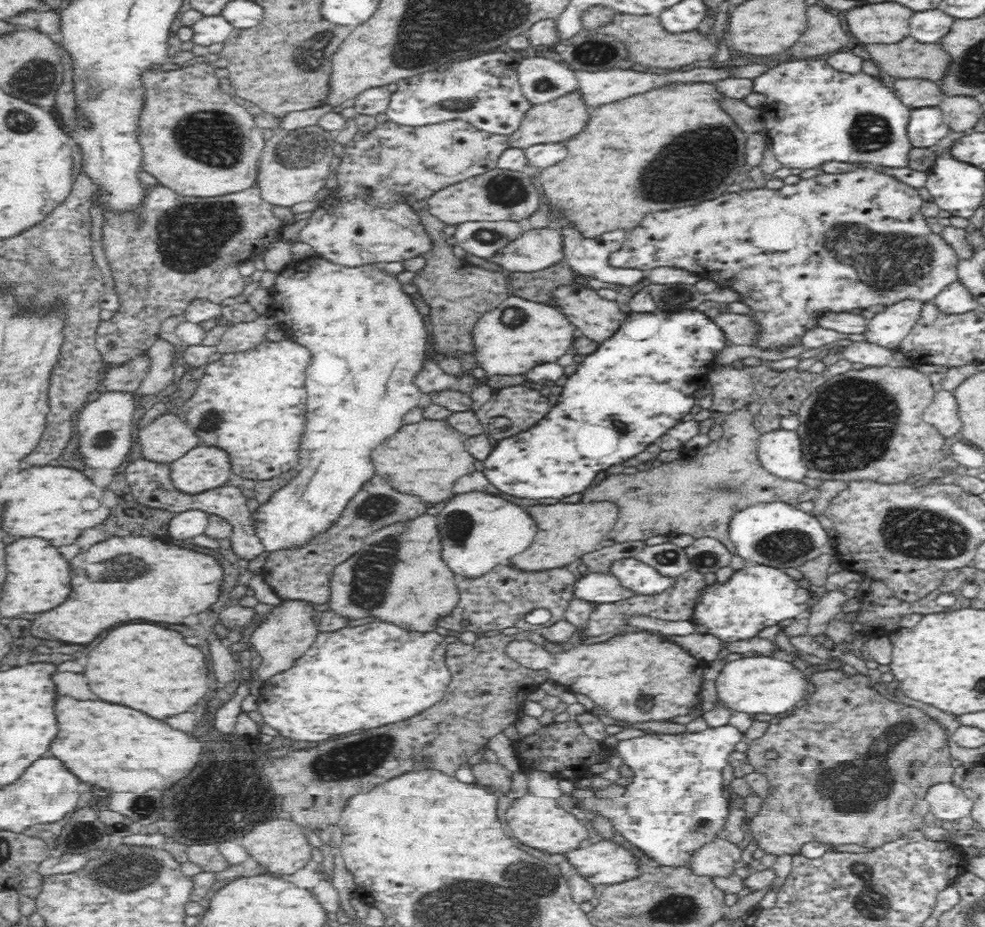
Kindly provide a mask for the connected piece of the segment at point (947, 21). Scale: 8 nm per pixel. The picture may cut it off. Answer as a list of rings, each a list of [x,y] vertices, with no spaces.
[[[940,10],[915,12],[909,20],[910,36],[922,44],[936,44],[950,32],[954,21],[954,17]]]

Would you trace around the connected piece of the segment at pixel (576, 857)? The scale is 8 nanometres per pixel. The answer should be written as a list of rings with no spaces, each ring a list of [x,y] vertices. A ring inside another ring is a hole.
[[[602,839],[591,845],[569,851],[567,860],[588,883],[598,887],[616,885],[640,878],[641,866],[624,846]]]

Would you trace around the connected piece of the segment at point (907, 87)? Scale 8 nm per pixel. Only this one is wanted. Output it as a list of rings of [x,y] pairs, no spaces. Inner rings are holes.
[[[892,79],[894,94],[910,109],[938,107],[946,94],[938,83],[926,79]]]

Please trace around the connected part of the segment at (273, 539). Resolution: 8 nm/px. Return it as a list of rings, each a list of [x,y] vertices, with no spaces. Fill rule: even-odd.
[[[322,256],[311,260],[310,264],[308,271],[294,272],[290,276],[280,273],[270,288],[271,305],[276,310],[272,321],[284,322],[291,330],[291,340],[306,346],[314,362],[306,370],[308,420],[300,450],[302,470],[254,513],[257,536],[268,552],[302,547],[334,524],[350,498],[354,498],[366,480],[376,475],[374,466],[368,466],[372,448],[396,434],[410,410],[426,403],[411,381],[422,368],[429,333],[424,315],[418,312],[410,294],[402,292],[404,284],[400,286],[395,275],[388,276],[380,264],[347,267]]]

